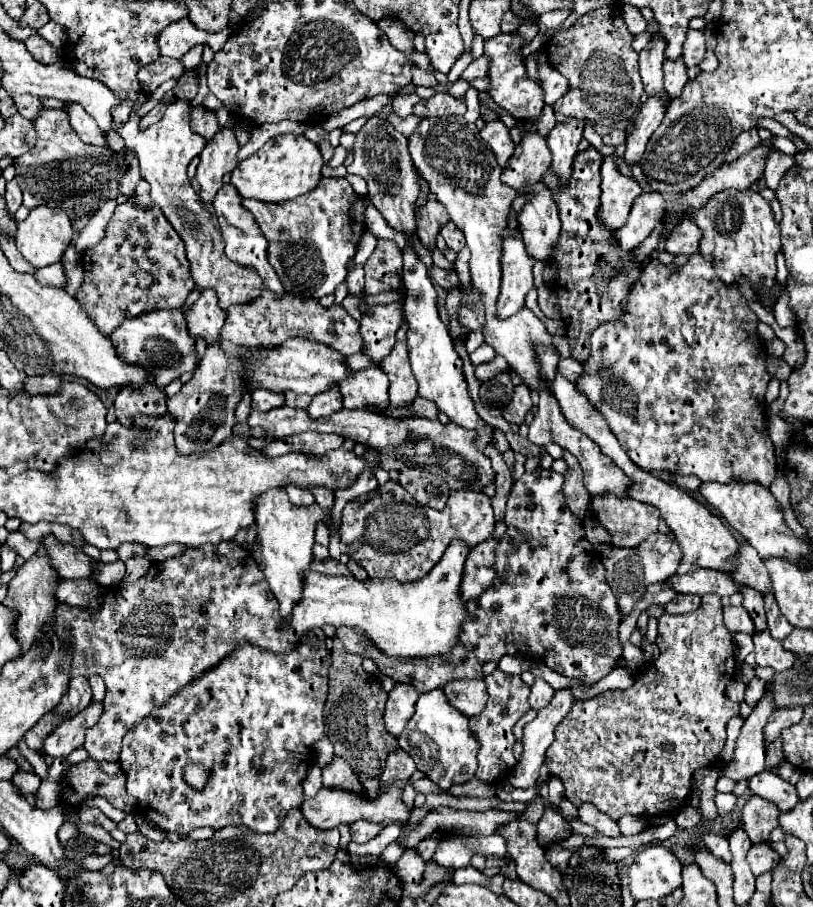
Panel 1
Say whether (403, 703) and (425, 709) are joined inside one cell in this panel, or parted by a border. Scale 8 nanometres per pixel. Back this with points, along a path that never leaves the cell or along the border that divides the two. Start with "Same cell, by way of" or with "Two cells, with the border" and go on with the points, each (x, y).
Two cells, with the border (398, 738), (401, 736), (403, 729), (407, 726), (407, 723), (411, 720), (411, 717), (415, 714), (415, 705), (418, 701), (418, 694)

